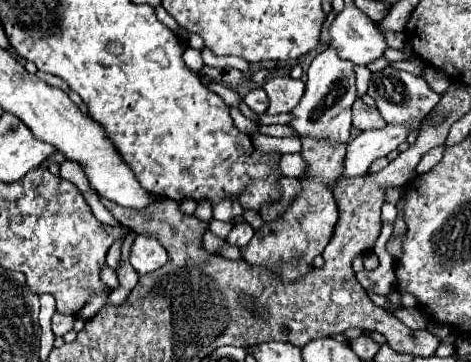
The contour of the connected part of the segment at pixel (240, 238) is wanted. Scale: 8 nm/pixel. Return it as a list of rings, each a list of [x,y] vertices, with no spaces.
[[[235,223],[235,225],[233,225],[233,231],[231,231],[229,237],[227,237],[227,243],[235,245],[235,247],[245,247],[245,245],[251,241],[253,233],[255,233],[255,231],[251,229],[249,223]]]

